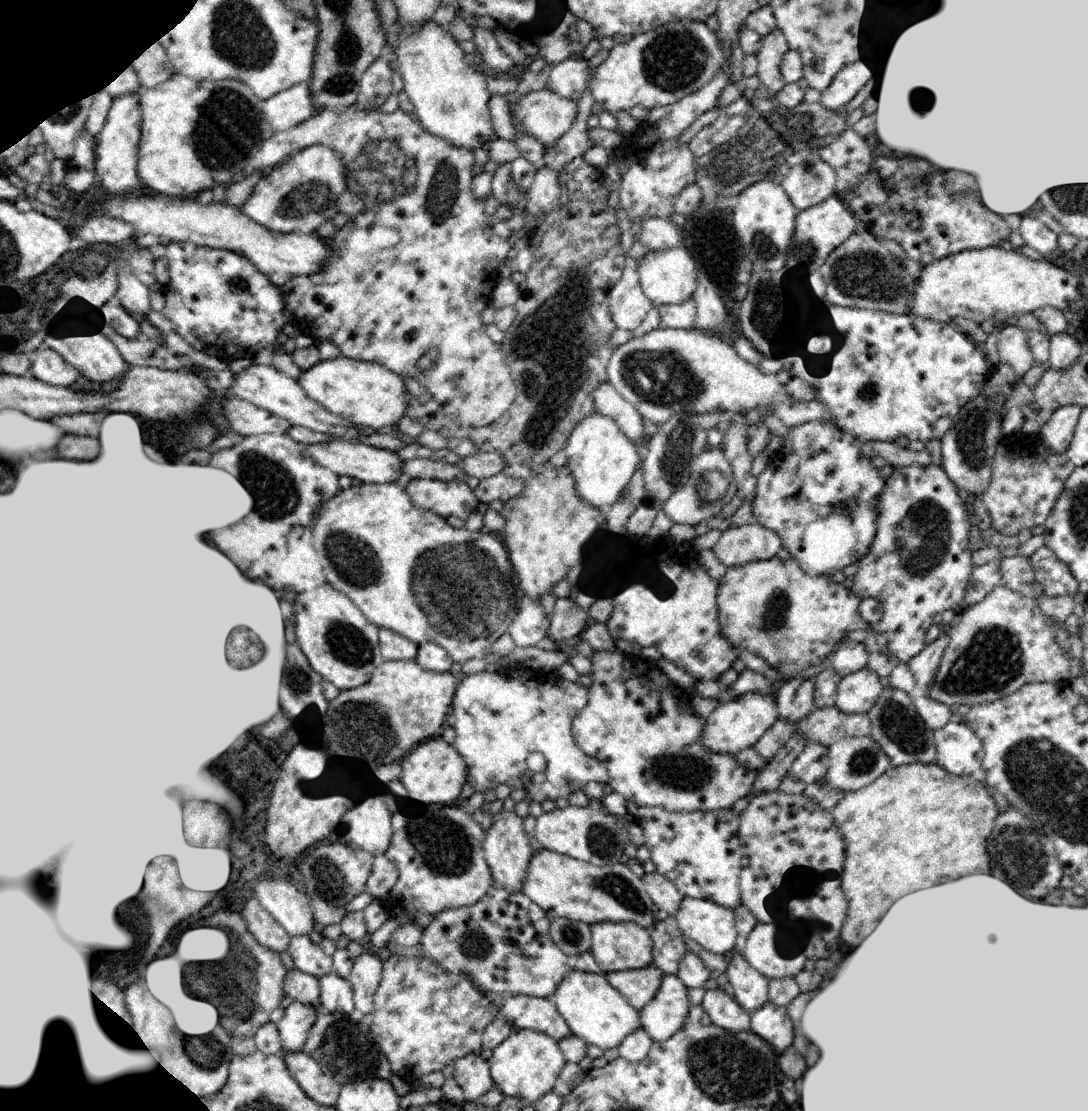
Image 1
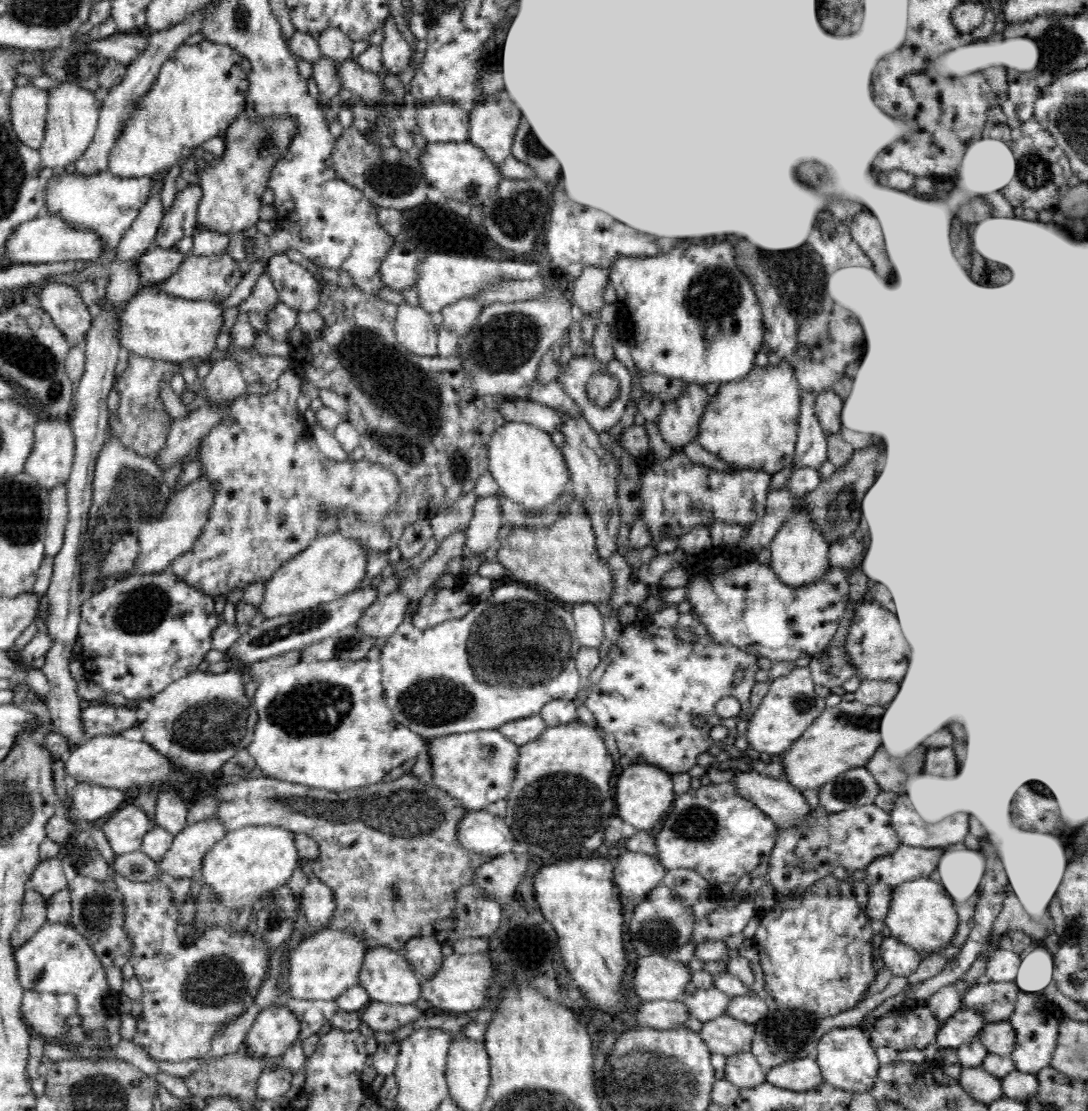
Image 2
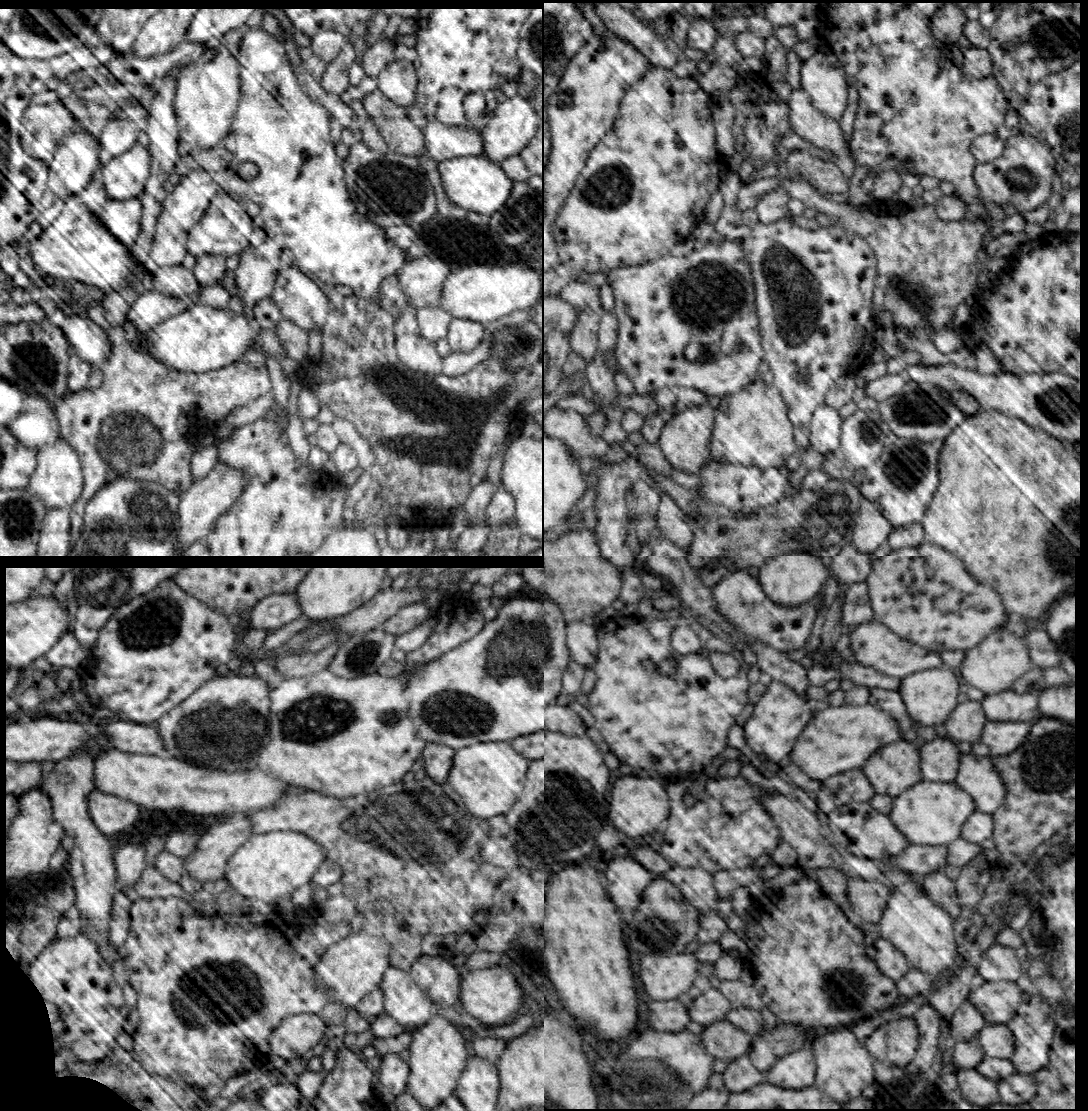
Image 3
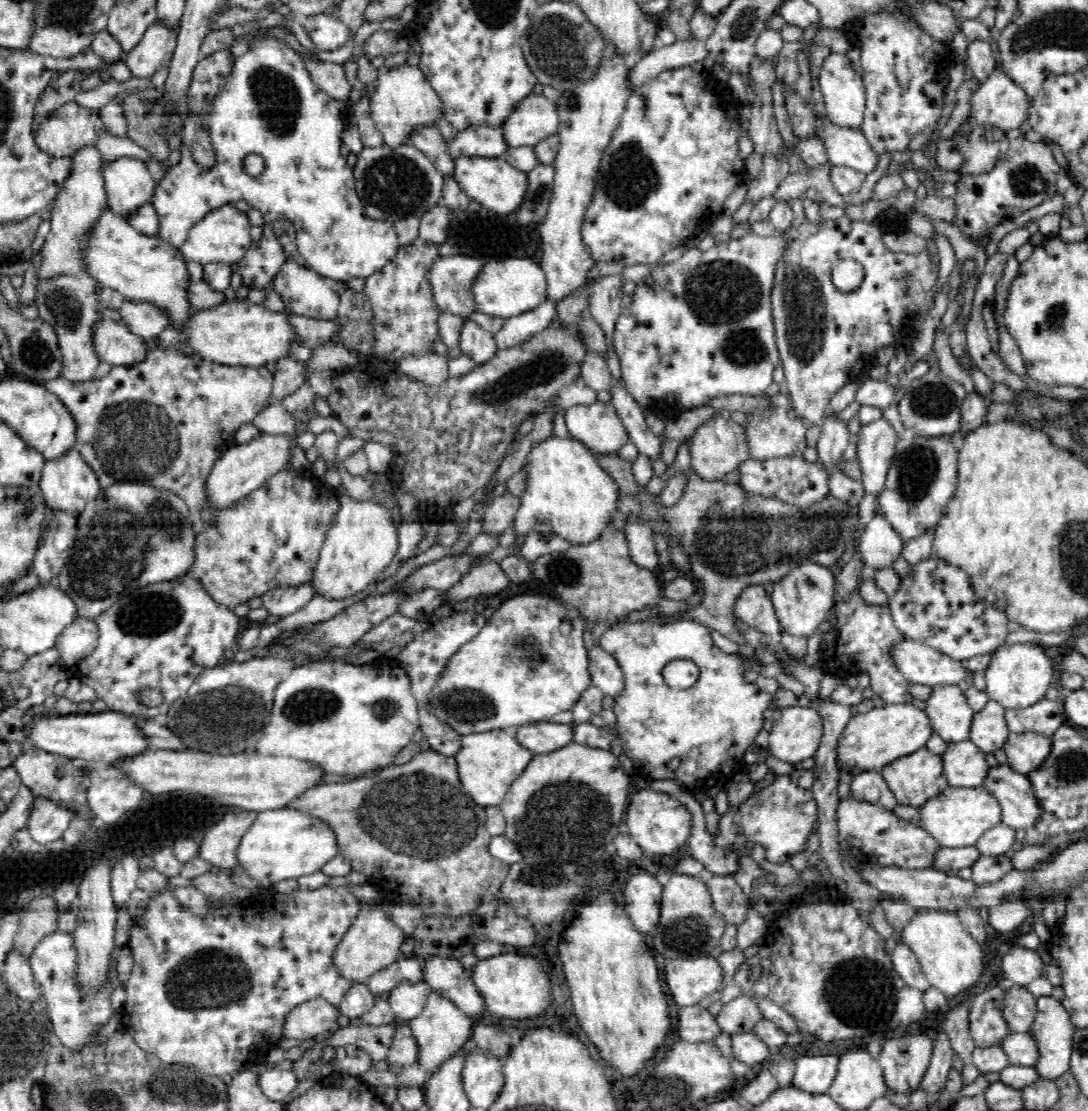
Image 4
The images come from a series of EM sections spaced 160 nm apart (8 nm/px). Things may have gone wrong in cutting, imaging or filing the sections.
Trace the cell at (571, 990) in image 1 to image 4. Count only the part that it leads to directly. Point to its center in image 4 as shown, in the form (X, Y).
(961, 815)

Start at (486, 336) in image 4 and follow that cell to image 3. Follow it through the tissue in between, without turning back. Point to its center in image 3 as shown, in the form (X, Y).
(464, 335)

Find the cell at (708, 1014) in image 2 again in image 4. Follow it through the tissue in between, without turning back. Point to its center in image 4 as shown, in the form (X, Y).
(739, 1016)

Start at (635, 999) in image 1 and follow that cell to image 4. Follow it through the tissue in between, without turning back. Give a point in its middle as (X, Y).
(964, 765)

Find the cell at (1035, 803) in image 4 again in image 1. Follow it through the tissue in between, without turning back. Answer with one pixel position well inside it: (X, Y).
(666, 1014)

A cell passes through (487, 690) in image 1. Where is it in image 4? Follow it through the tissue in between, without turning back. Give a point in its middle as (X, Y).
(709, 727)

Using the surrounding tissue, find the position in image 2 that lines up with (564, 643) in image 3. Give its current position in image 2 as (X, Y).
(577, 646)

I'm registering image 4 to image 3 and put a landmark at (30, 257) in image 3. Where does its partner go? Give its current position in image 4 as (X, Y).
(32, 249)

